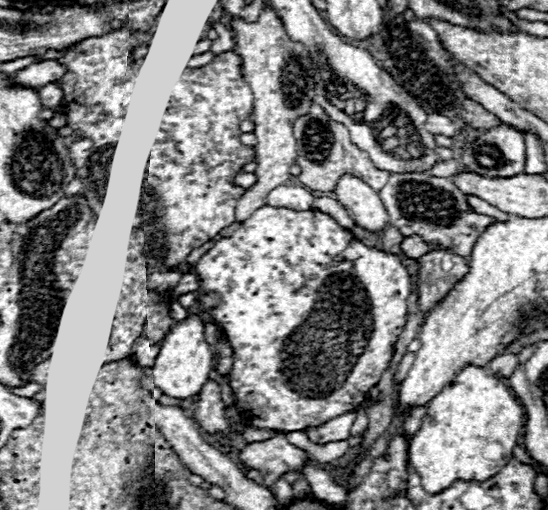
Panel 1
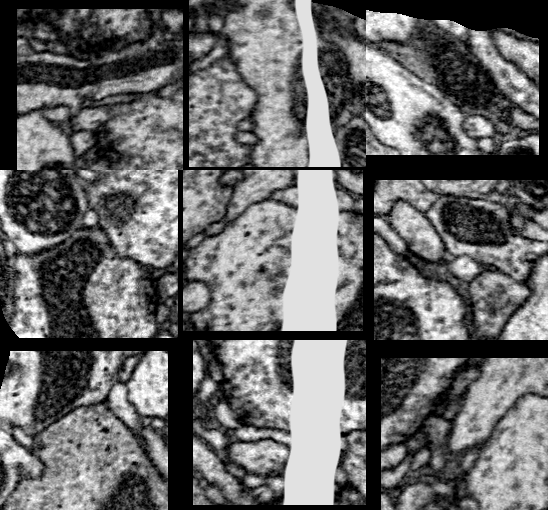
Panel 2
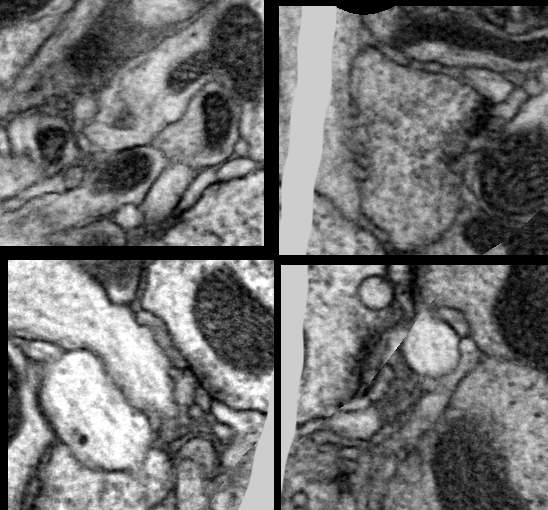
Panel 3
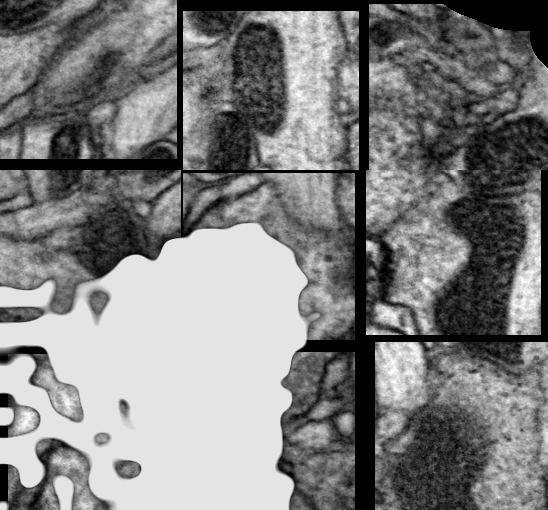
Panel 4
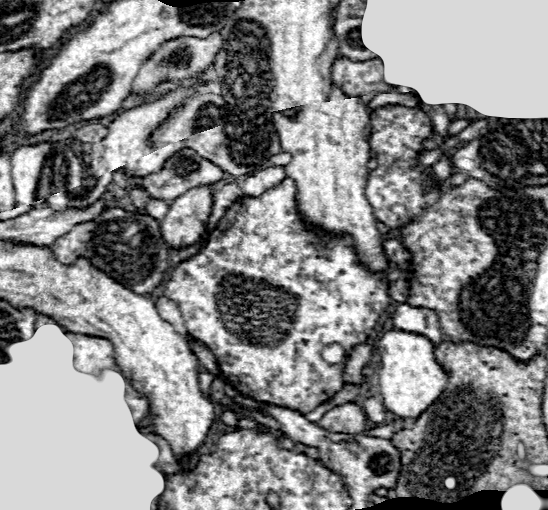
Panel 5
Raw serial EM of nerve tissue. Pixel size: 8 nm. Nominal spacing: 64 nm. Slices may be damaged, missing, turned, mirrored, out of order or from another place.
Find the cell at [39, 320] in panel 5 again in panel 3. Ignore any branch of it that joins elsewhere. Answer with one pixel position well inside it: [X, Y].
[41, 350]

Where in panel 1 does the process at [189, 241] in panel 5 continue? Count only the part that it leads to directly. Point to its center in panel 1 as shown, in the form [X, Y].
[365, 207]

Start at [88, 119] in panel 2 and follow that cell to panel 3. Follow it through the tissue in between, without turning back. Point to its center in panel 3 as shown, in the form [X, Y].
[495, 88]

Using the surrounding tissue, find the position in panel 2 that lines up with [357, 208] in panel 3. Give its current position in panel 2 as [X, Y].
[220, 217]

